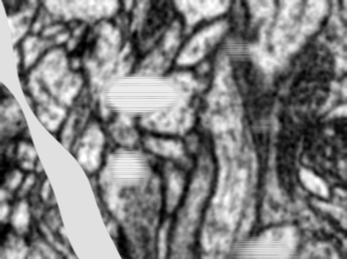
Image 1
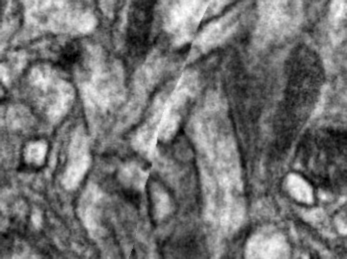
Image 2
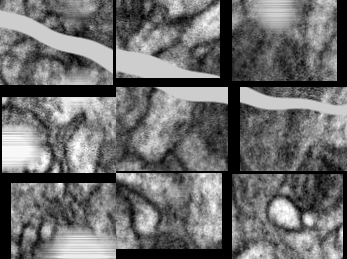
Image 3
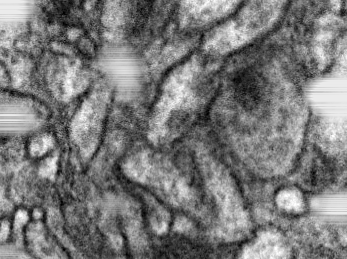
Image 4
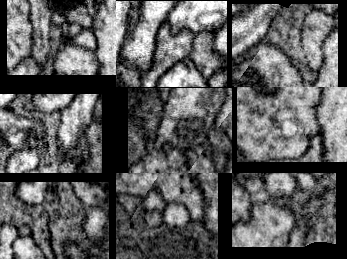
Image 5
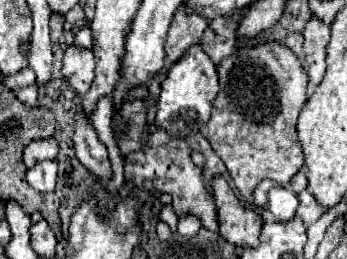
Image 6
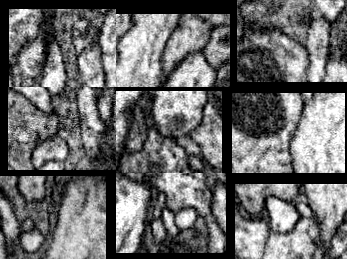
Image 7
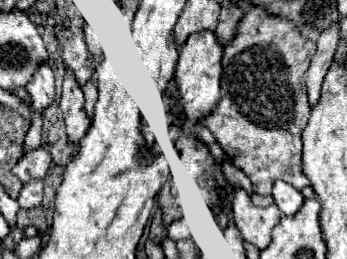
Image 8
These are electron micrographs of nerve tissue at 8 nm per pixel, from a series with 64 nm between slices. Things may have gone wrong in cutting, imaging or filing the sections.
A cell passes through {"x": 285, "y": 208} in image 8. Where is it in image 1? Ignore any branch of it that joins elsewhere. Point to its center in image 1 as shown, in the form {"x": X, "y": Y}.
{"x": 313, "y": 183}

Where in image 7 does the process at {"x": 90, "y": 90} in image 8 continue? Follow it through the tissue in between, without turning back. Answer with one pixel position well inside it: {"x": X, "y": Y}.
{"x": 105, "y": 102}

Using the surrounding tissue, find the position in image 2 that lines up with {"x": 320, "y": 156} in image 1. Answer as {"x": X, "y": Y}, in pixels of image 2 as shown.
{"x": 312, "y": 159}

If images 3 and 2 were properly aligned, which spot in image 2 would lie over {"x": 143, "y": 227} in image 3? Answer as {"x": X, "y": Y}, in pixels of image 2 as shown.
{"x": 160, "y": 216}

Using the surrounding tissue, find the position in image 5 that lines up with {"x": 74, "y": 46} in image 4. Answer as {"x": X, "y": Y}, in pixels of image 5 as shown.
{"x": 75, "y": 42}

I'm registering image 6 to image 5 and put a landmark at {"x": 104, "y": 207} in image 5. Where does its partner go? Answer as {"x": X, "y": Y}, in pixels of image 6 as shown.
{"x": 116, "y": 190}

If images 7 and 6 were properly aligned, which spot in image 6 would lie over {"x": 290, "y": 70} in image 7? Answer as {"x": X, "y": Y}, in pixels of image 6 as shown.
{"x": 285, "y": 75}

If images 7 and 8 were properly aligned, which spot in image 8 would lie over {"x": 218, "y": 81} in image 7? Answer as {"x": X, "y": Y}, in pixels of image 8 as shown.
{"x": 224, "y": 65}

